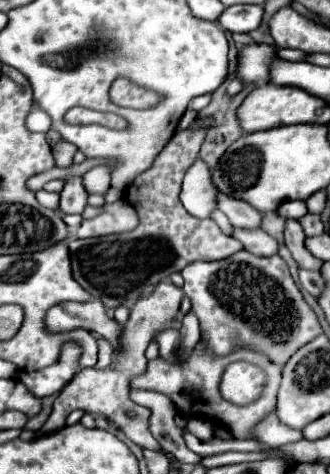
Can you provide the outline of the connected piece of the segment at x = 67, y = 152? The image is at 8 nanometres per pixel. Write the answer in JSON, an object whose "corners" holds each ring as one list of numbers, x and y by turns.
{"corners":[[59,140,53,146,53,156,55,156,56,166,59,168,68,168,73,165,73,157,77,148,65,140]]}

